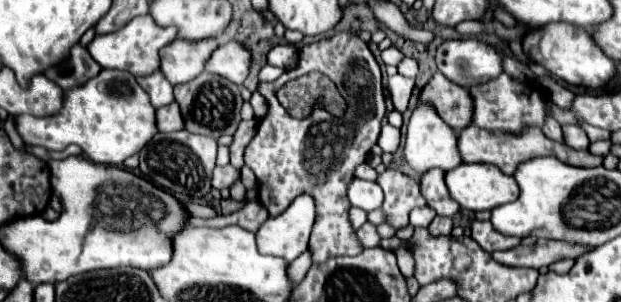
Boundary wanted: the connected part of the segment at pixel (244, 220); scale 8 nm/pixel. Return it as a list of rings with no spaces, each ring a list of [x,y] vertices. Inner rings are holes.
[[[246,202],[238,212],[232,212],[230,216],[216,216],[216,218],[192,218],[192,226],[210,226],[210,228],[222,228],[228,224],[238,224],[250,232],[256,232],[268,218],[268,210],[258,202]]]

